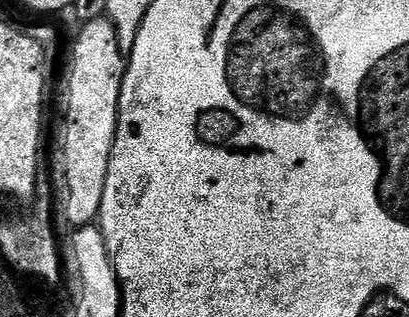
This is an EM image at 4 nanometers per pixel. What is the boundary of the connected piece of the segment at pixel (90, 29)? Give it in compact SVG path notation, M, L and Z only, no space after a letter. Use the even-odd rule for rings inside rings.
M104 17L82 24L78 28L75 48L71 51L71 72L67 75L65 91L69 95L67 118L67 140L63 143L63 167L67 170L67 208L63 215L72 228L89 227L98 220L101 201L105 197L105 177L109 173L109 153L113 153L113 141L119 120L119 98L125 70L125 53L117 41L117 29L111 20Z

